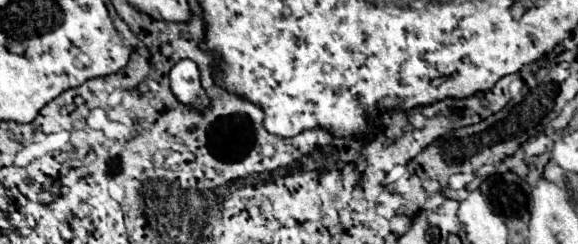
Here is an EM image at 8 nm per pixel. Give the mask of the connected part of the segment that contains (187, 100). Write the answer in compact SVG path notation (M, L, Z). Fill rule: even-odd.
M189 59L180 60L171 70L171 90L177 100L197 112L207 112L211 100L201 86L197 65Z

